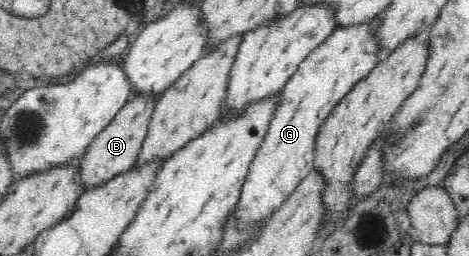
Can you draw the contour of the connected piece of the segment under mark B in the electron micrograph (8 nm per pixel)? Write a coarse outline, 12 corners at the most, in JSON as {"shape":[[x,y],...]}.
{"shape":[[133,94],[79,158],[84,191],[135,166],[158,94]]}

